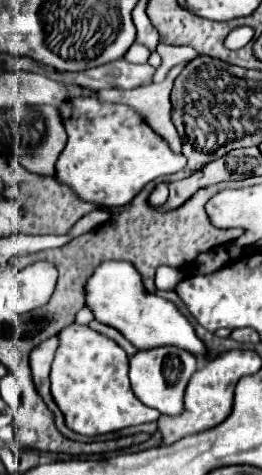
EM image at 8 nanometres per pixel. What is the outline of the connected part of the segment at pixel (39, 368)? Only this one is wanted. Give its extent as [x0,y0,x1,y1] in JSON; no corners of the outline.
[29,337,91,441]

